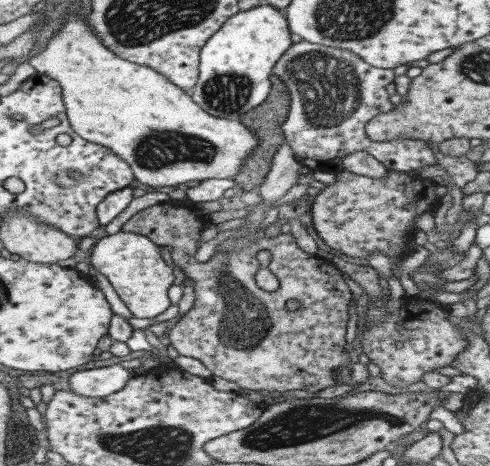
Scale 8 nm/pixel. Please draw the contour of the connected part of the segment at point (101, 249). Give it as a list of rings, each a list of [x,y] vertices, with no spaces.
[[[119,231],[116,234],[107,235],[96,241],[91,248],[90,270],[101,272],[108,278],[118,296],[123,300],[124,304],[130,309],[136,318],[156,318],[162,312],[166,312],[172,304],[168,297],[168,288],[174,284],[174,272],[172,267],[168,266],[166,260],[160,255],[158,245],[146,236],[140,233]]]

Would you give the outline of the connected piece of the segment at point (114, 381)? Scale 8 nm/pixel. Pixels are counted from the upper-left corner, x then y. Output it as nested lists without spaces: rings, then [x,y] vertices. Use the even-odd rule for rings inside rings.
[[[116,363],[93,369],[76,371],[68,379],[70,391],[87,397],[102,398],[118,392],[135,374]]]

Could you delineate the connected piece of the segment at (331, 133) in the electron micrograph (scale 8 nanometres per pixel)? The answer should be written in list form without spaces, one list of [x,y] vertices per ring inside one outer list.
[[[304,39],[292,46],[280,57],[274,65],[276,75],[290,91],[292,104],[290,111],[282,124],[285,144],[290,146],[298,161],[314,172],[339,173],[343,170],[342,161],[348,153],[366,151],[376,157],[386,168],[410,172],[429,165],[438,164],[434,152],[428,143],[420,140],[397,139],[387,142],[375,142],[368,139],[365,127],[374,116],[386,113],[393,108],[386,87],[394,81],[392,69],[376,68],[360,59],[355,52],[340,48],[332,48],[323,44],[314,44]]]

